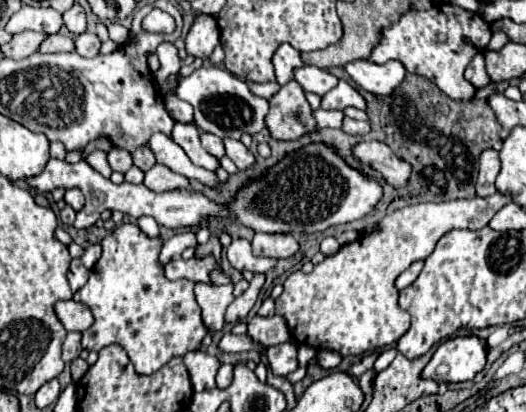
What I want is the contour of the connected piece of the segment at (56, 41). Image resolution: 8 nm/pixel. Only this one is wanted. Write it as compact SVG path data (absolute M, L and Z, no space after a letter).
M59 33L49 35L39 47L41 53L59 53L59 51L73 51L73 49L75 49L73 39L71 37L63 37Z

